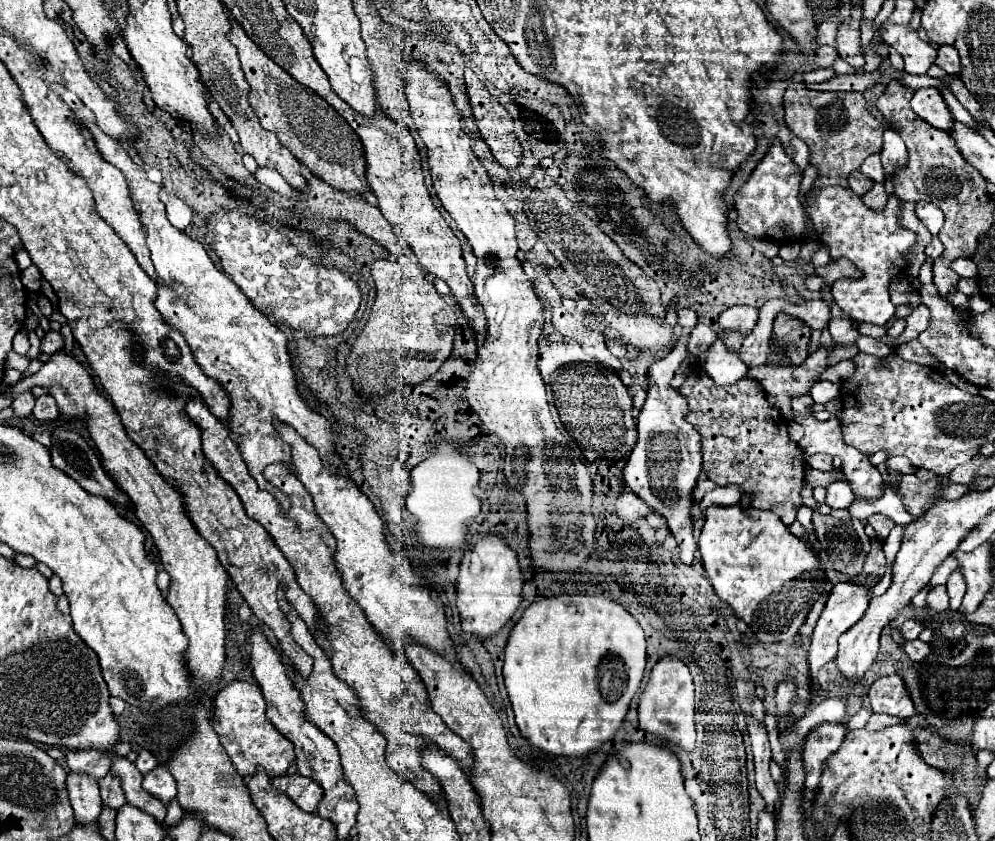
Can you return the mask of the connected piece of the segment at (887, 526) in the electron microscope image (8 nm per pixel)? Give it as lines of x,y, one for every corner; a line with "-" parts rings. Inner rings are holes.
873,514
867,522
869,522
869,524
875,528
875,532
879,534
879,542
885,540
885,532
889,532
889,530
895,526
895,522
893,522
891,518
883,516
883,514

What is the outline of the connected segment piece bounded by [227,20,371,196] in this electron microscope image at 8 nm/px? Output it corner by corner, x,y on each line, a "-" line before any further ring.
231,20
233,28
229,32
229,40
237,46
237,52
239,52
239,60
241,60
241,66
243,66
243,72
247,76
247,82
251,86
249,90
249,104
255,108
259,120
261,120
261,126
269,132
275,132
277,140
301,162
305,164
317,178
325,180
329,186
333,186
335,190
341,190
341,192
353,192
353,194
367,194
371,192
369,184
367,184
367,160
365,160
365,150
363,150
363,144
361,144
361,138
353,132
353,128
347,124
347,120
343,116
339,116
319,94
315,94
311,88
299,84
297,80
293,80
279,64
275,64
267,54
263,54
263,50
253,44
249,40
249,36
245,34
245,30
235,22

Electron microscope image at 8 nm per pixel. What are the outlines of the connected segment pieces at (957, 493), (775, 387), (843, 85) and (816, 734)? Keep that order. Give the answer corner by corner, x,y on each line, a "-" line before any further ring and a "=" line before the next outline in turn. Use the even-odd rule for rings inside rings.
949,482
949,486
945,488
945,492
943,492
943,498
945,500
955,500
955,498
961,498
965,492
969,492
971,488
969,486
963,486
963,484
953,484
953,482
=
819,346
815,352
809,354
809,358
799,364
785,364
781,368
769,368
759,366
749,370
749,378
757,378
763,384
763,390
767,394
769,404
781,412
785,418
793,414
791,410
791,400
803,394
809,394
811,386
817,382
817,378
827,370
827,356
829,356
827,346
=
881,70
865,72
859,76
835,76
821,83
806,84
807,88
815,88
821,92
865,92
867,88
877,86
881,80
=
823,722
807,734
801,750
806,788
815,790
818,787
823,762
839,748
841,740
845,738
845,732
845,726
839,722

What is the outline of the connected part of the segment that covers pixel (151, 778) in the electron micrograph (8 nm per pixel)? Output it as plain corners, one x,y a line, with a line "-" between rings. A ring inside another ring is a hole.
157,766
153,772
143,776
143,788
163,804
169,804
177,796
177,784
163,766

